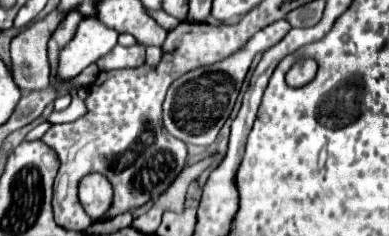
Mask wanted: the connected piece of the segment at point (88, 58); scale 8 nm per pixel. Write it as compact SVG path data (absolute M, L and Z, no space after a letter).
M84 18L72 42L60 52L58 76L72 78L80 74L82 68L96 62L100 56L108 54L116 46L116 40L118 40L116 30L104 26L100 20Z

